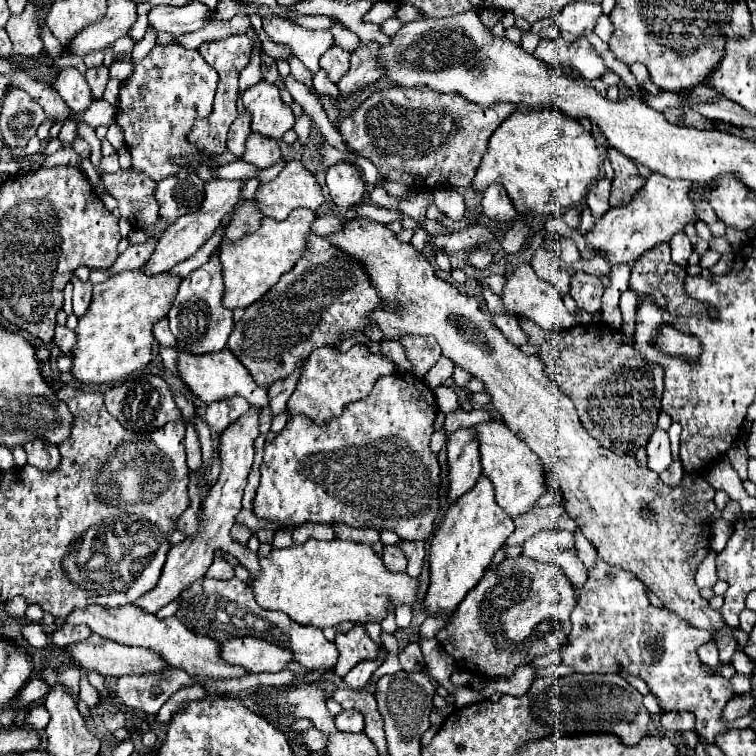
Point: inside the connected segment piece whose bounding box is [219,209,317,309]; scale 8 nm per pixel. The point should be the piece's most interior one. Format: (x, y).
(251, 265)

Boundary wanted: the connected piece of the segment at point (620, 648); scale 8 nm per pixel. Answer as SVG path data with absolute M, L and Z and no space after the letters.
M597 559L597 565L593 569L589 569L587 583L583 585L583 589L579 589L577 607L571 613L571 623L573 623L573 629L569 633L569 645L563 647L561 653L563 653L563 661L571 661L571 665L575 669L577 669L577 665L585 673L617 673L619 669L625 669L631 675L641 677L649 685L653 697L657 699L657 703L663 711L689 711L689 713L693 713L695 723L697 723L697 731L709 743L713 743L715 735L725 729L749 727L749 723L743 723L743 719L737 719L733 723L725 723L721 717L725 703L731 699L733 687L731 687L731 683L727 683L725 677L711 675L701 667L701 661L697 657L697 649L703 643L711 641L709 631L701 631L701 629L685 623L679 615L675 615L667 609L653 607L647 599L645 585L633 573L611 567L605 561Z

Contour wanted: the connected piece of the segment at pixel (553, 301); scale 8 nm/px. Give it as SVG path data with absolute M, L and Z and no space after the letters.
M521 263L515 273L511 275L511 279L505 283L505 291L503 291L503 305L509 313L517 313L519 317L527 317L531 321L535 321L541 329L549 329L549 331L563 331L569 327L575 327L575 321L571 317L571 313L567 311L567 307L563 305L561 295L557 293L557 289L539 279L535 275L535 271L531 269L531 265Z

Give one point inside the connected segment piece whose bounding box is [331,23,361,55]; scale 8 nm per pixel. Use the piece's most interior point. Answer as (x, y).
(346, 39)

